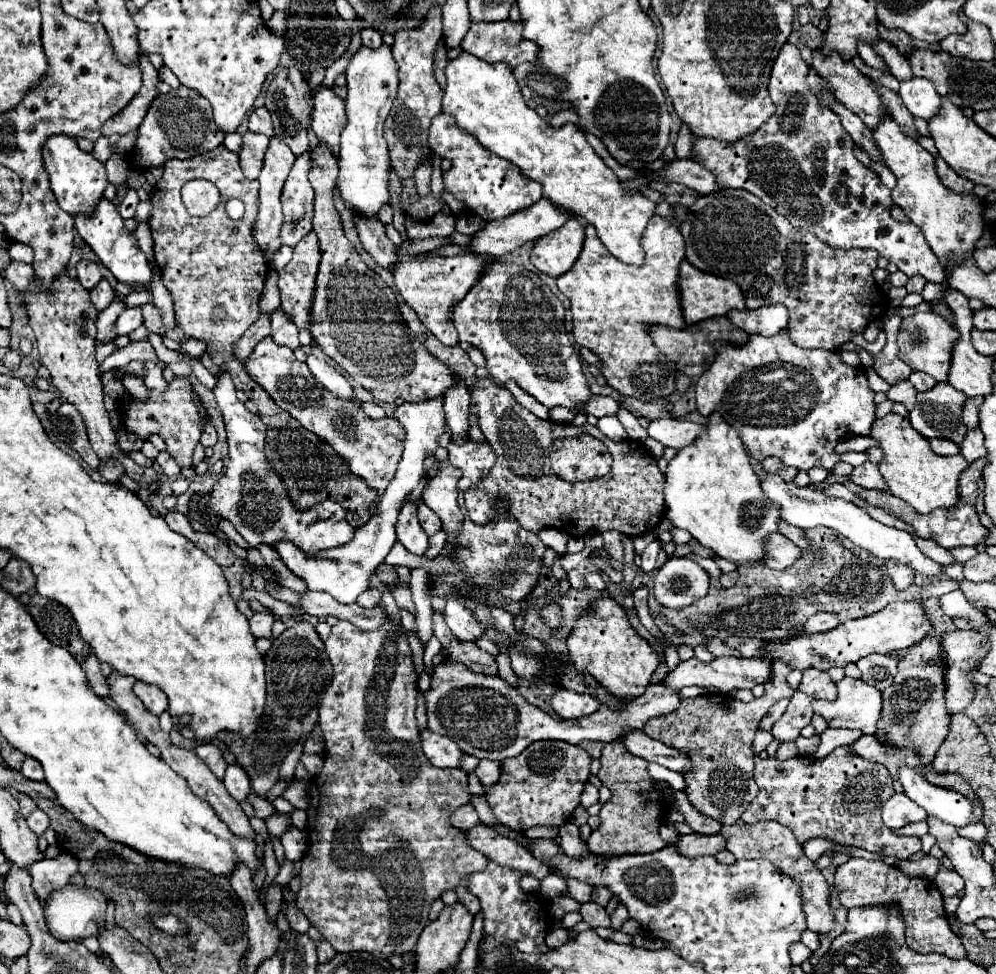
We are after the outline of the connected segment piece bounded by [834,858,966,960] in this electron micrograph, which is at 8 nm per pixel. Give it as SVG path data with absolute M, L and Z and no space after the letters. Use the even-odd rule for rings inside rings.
M850 858L842 866L836 868L834 874L834 888L838 892L840 904L850 908L862 908L862 906L886 906L894 904L900 908L904 922L906 922L906 946L918 954L944 954L948 958L966 958L966 948L962 946L960 938L952 932L944 900L940 890L932 880L906 876L894 866L888 866L880 860L864 860L864 858Z

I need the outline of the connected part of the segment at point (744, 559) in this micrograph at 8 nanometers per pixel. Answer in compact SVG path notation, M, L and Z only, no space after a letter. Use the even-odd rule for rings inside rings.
M712 412L706 420L706 430L668 462L664 482L666 516L676 528L688 530L720 558L734 564L760 562L766 536L776 532L778 508L768 504L738 430L722 420L718 412Z

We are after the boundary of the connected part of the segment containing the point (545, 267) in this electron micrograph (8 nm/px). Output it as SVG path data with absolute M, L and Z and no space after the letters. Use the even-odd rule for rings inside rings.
M568 220L558 230L536 240L530 262L552 278L562 276L572 268L584 244L584 226L578 220Z

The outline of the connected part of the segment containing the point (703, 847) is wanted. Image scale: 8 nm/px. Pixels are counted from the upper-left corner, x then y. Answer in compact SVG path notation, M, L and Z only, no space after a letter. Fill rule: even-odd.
M682 834L678 836L678 842L674 844L674 848L688 856L688 858L698 858L698 856L704 856L704 854L718 854L720 850L724 850L724 844L722 838L718 838L718 834L714 836L698 836L698 834Z

